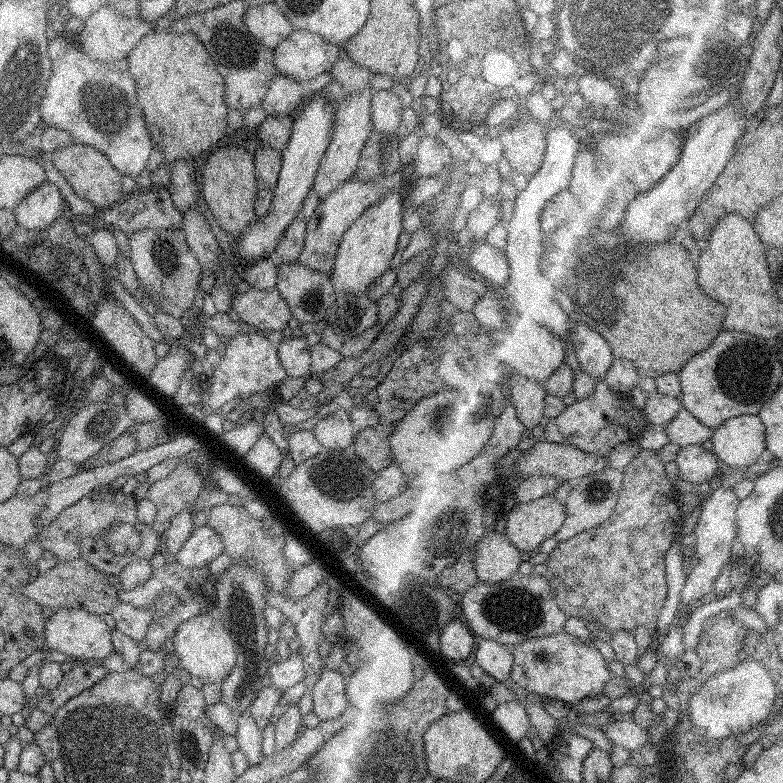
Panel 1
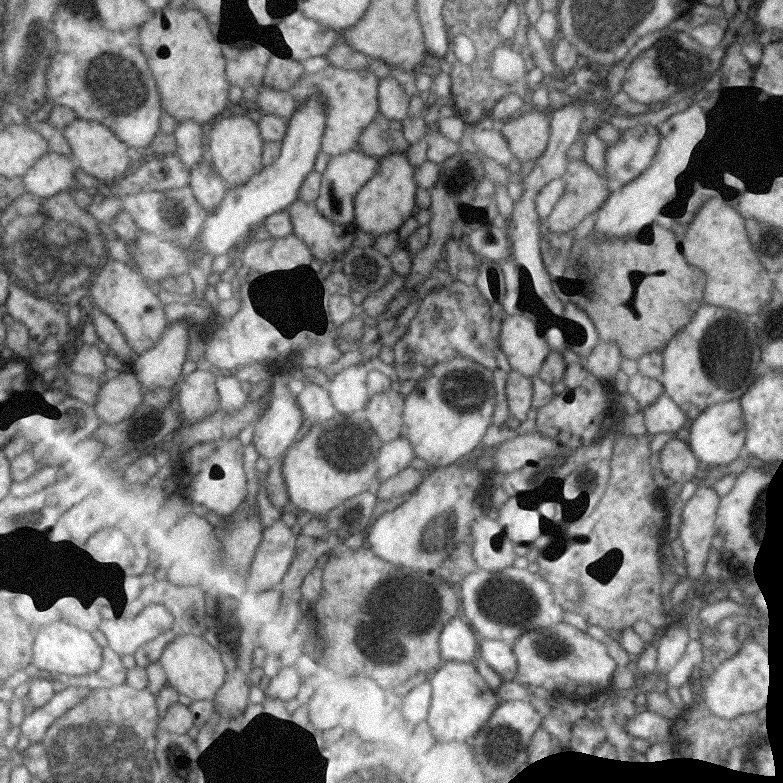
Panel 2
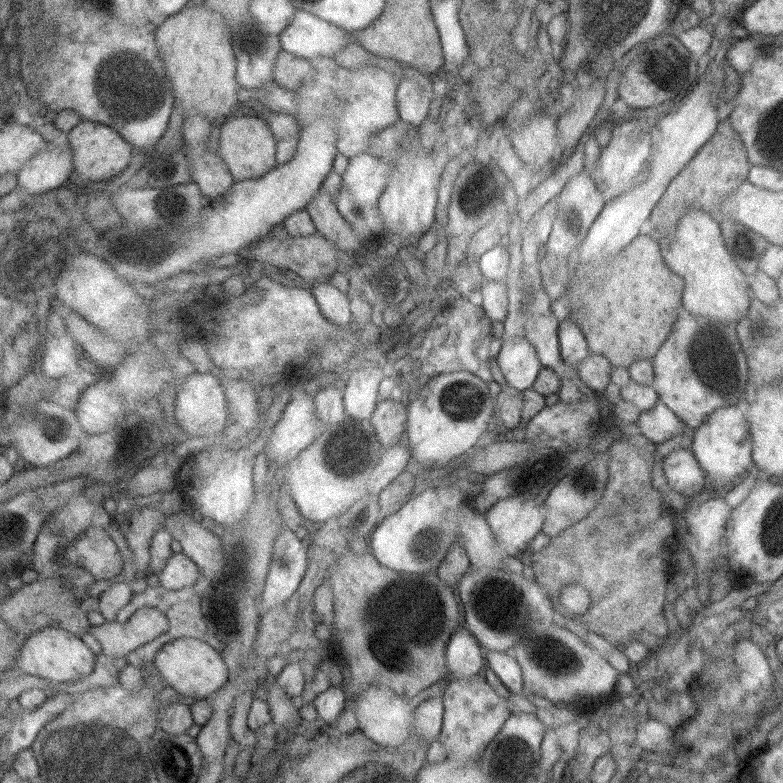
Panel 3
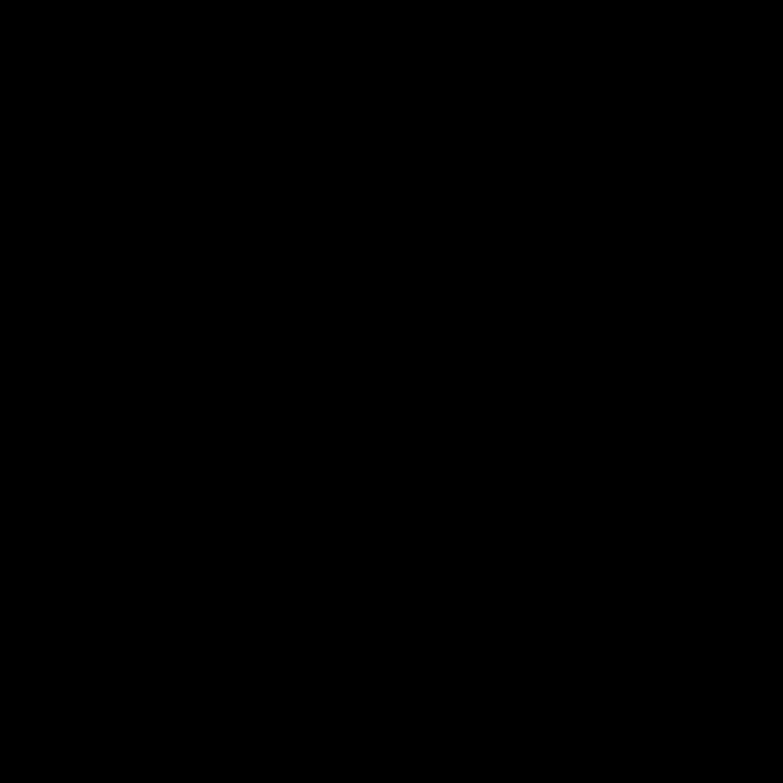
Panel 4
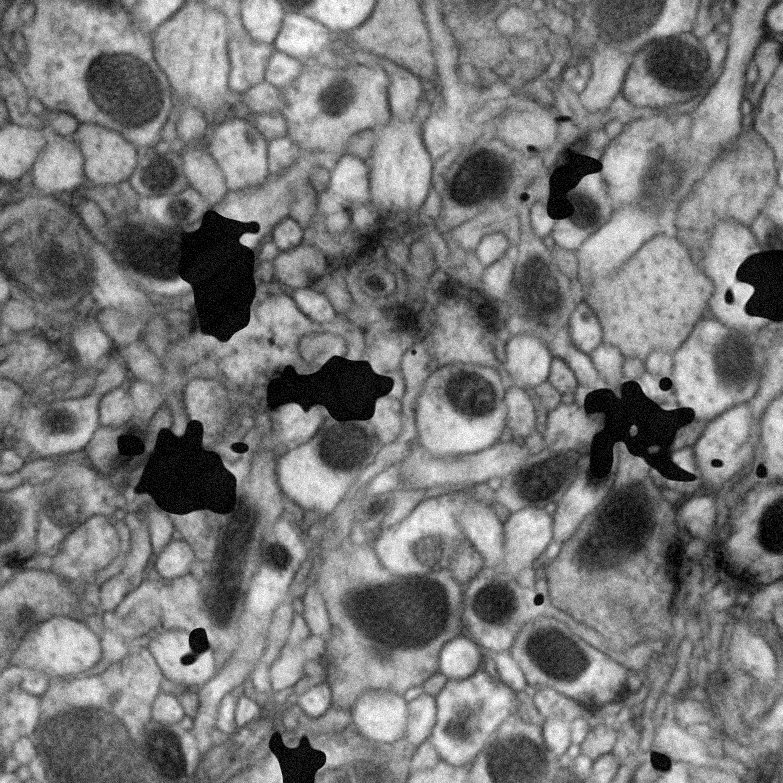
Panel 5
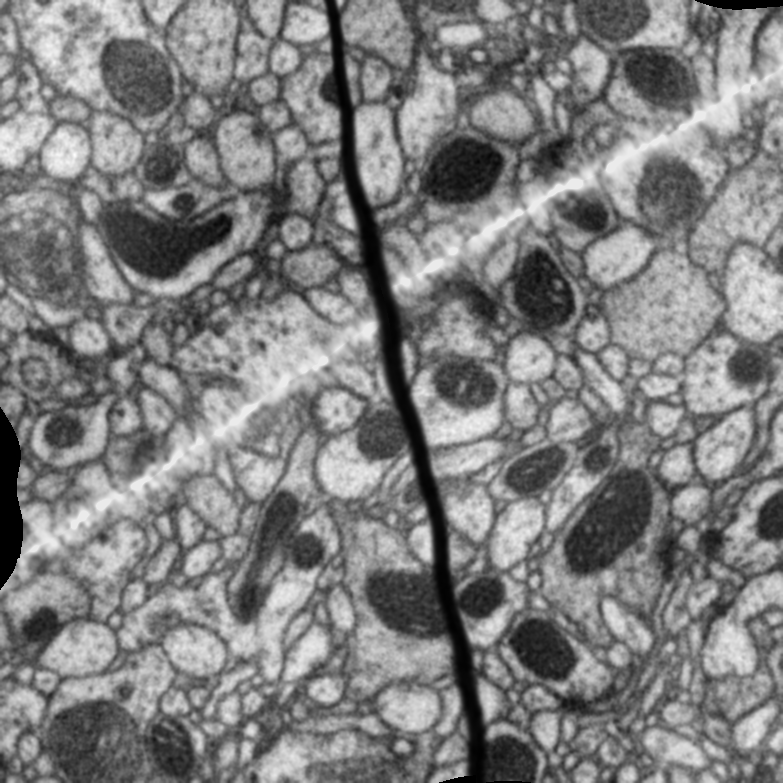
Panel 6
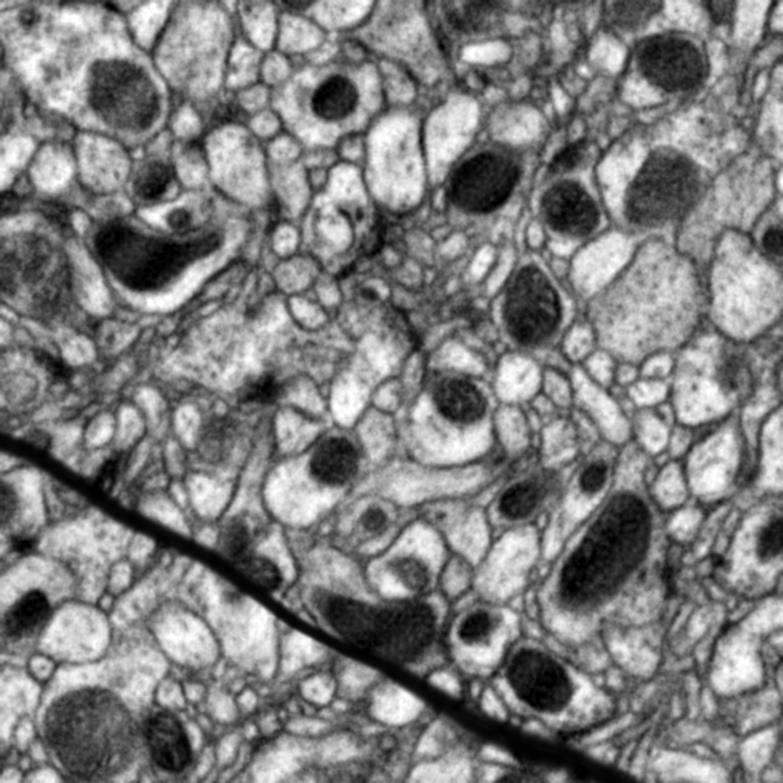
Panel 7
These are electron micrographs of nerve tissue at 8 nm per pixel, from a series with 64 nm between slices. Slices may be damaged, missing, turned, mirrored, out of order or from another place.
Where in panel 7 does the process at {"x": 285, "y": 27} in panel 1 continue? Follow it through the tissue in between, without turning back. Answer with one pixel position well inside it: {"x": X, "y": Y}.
{"x": 258, "y": 18}

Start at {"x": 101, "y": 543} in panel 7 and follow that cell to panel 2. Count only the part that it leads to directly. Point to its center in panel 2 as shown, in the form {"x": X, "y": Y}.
{"x": 109, "y": 550}

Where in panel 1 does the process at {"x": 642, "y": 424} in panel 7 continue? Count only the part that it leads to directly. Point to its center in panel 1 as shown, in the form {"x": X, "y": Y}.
{"x": 686, "y": 431}

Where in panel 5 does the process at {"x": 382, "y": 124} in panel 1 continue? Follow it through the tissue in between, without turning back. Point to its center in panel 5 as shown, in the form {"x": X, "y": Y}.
{"x": 405, "y": 89}

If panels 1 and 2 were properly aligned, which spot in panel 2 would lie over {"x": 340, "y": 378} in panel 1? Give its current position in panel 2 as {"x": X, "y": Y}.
{"x": 357, "y": 335}

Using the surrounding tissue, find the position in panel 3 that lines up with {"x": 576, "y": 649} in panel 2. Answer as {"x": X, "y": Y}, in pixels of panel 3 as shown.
{"x": 577, "y": 658}

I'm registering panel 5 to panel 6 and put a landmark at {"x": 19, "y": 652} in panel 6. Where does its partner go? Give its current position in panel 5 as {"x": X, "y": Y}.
{"x": 5, "y": 651}

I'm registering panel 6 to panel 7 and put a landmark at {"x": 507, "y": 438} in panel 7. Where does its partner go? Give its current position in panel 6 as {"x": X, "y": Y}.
{"x": 515, "y": 416}

